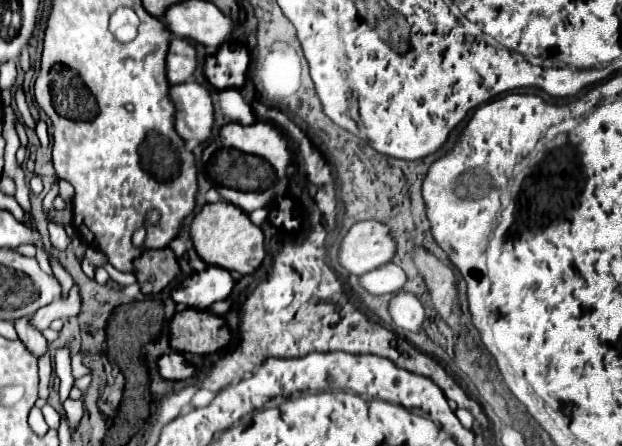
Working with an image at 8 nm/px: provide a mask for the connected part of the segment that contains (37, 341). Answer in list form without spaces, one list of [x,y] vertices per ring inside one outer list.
[[[22,318],[16,322],[16,332],[18,332],[20,342],[26,346],[26,350],[30,354],[34,354],[36,358],[40,358],[48,352],[48,344],[46,344],[42,332],[32,330],[32,326],[28,326],[28,318]]]

